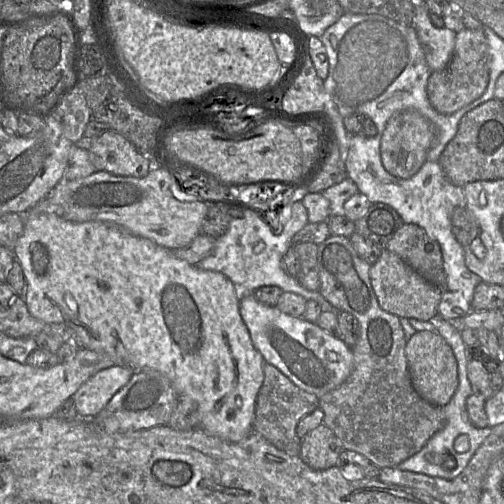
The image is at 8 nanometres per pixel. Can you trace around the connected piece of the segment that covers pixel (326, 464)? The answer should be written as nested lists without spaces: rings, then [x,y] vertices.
[[[324,423],[303,437],[299,456],[314,470],[325,470],[340,463],[340,440]]]

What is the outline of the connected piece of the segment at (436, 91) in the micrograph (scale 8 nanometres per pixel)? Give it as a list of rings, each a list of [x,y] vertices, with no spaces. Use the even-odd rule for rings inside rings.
[[[465,28],[456,34],[453,56],[447,67],[430,75],[427,95],[437,112],[450,115],[478,99],[485,92],[488,82],[488,47],[483,28]]]

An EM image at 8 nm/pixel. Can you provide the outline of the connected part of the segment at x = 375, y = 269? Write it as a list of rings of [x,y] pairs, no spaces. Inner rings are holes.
[[[382,250],[381,256],[370,267],[370,281],[379,306],[402,318],[429,321],[438,316],[443,289],[431,284],[396,254]]]

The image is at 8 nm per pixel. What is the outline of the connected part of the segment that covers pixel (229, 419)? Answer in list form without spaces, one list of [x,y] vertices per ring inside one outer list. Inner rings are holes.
[[[29,210],[22,216],[23,234],[18,239],[13,252],[25,275],[26,292],[23,299],[33,317],[48,324],[66,324],[76,332],[80,340],[80,348],[106,354],[117,362],[116,365],[125,365],[132,371],[151,368],[165,375],[171,381],[179,398],[189,397],[195,401],[199,412],[199,427],[207,433],[227,442],[236,443],[254,432],[256,399],[264,380],[265,360],[254,347],[249,331],[241,318],[239,311],[241,292],[224,274],[191,265],[185,260],[175,257],[171,250],[109,223],[99,221],[72,222],[54,213],[30,216]]]

